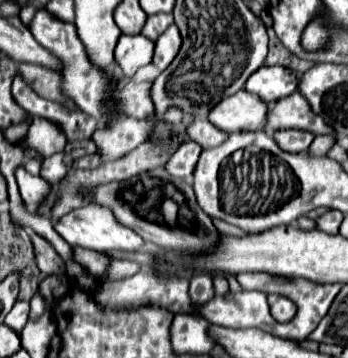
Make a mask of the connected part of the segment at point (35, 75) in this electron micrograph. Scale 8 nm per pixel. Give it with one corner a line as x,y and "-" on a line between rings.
19,64
19,70
17,72
43,98
49,98
49,100
61,102
61,104
65,104
69,108
75,108
73,102
65,100
65,96
61,94
61,90
59,90
61,74
57,74
55,70
49,70
45,66
37,66
37,64

